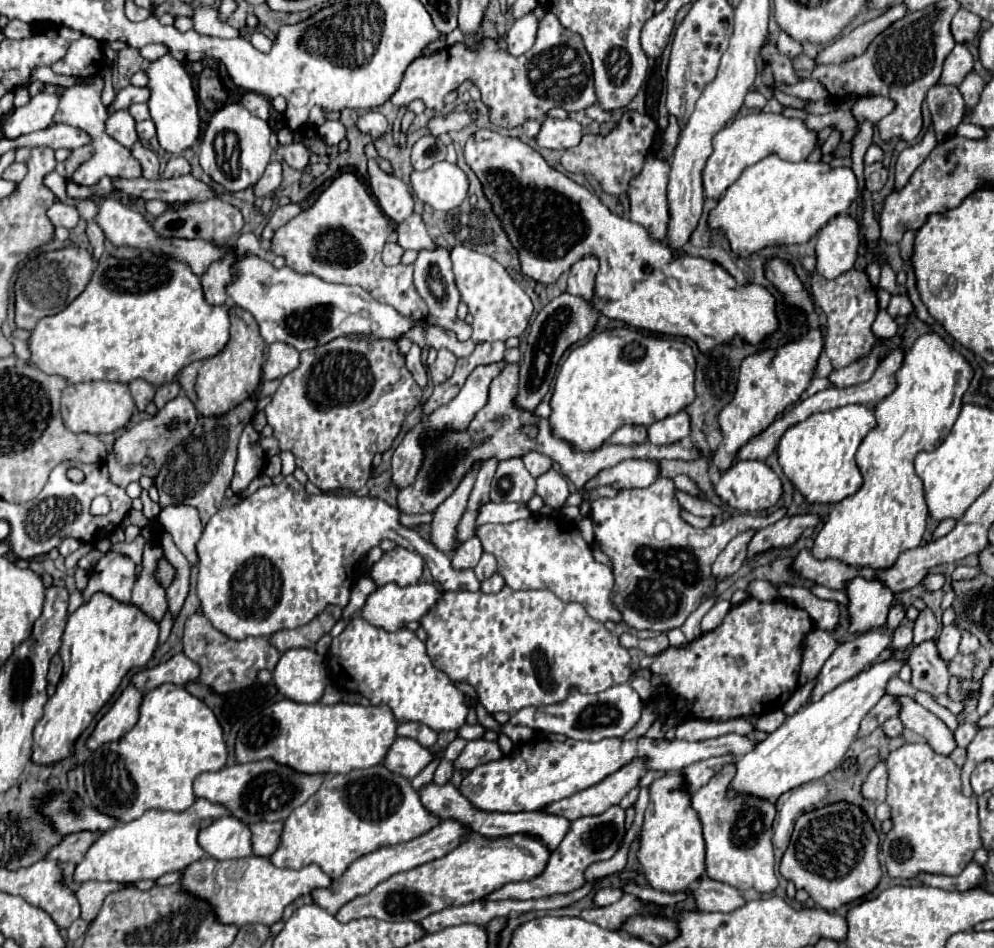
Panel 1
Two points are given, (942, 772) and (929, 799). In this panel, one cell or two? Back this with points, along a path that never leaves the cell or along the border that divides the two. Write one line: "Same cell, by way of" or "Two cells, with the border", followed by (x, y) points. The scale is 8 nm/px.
Same cell, by way of (930, 785)

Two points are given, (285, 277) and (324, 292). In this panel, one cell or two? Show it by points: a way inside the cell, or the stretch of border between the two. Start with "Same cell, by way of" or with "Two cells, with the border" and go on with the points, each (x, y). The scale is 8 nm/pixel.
Same cell, by way of (305, 284)

